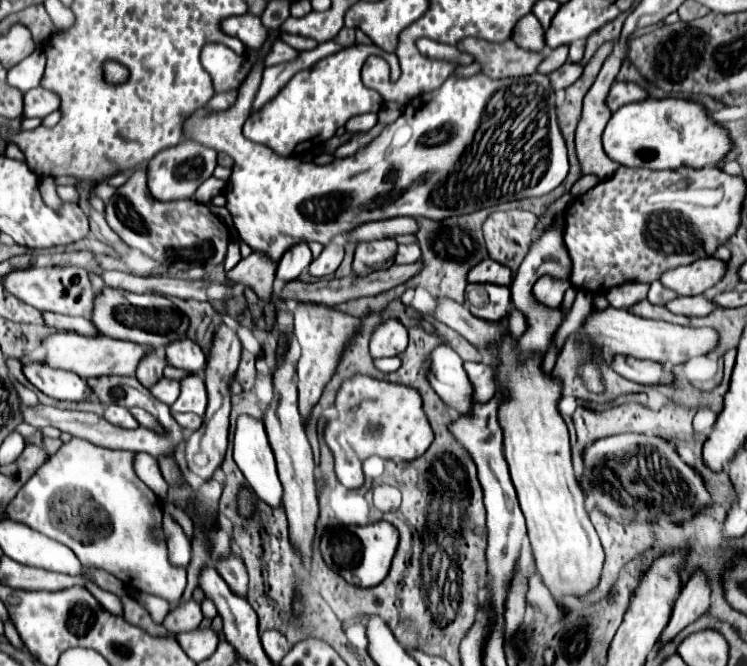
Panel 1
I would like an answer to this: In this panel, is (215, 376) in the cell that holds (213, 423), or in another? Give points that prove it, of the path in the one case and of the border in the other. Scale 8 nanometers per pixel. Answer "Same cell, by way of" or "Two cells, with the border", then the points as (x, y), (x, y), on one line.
Same cell, by way of (225, 409), (225, 396)

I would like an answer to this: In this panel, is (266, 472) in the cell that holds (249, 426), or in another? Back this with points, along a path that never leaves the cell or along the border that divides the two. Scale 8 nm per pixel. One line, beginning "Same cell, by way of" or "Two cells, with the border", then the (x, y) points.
Same cell, by way of (256, 467)

